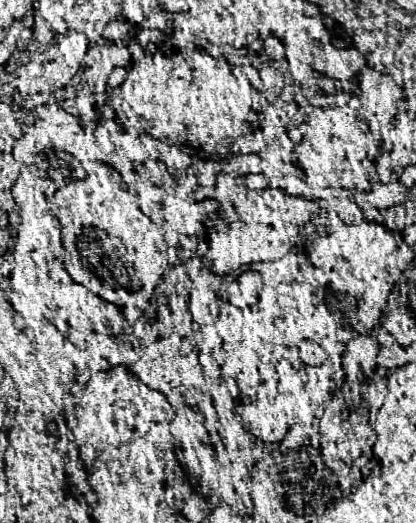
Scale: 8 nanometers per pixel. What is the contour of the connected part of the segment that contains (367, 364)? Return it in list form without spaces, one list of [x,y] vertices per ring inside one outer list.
[[[359,335],[353,341],[349,341],[349,345],[345,345],[341,361],[351,381],[361,381],[377,369],[377,349],[377,341],[373,341],[367,335]]]

